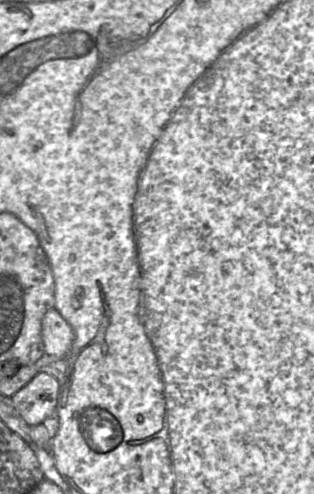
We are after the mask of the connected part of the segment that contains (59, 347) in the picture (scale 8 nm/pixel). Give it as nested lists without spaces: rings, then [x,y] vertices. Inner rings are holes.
[[[49,309],[42,319],[44,355],[53,359],[65,359],[74,341],[70,324],[55,309]]]

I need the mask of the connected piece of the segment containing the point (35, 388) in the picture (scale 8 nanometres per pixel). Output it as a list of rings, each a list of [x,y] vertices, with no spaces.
[[[39,371],[11,400],[29,426],[38,425],[56,409],[60,386],[55,377]]]

